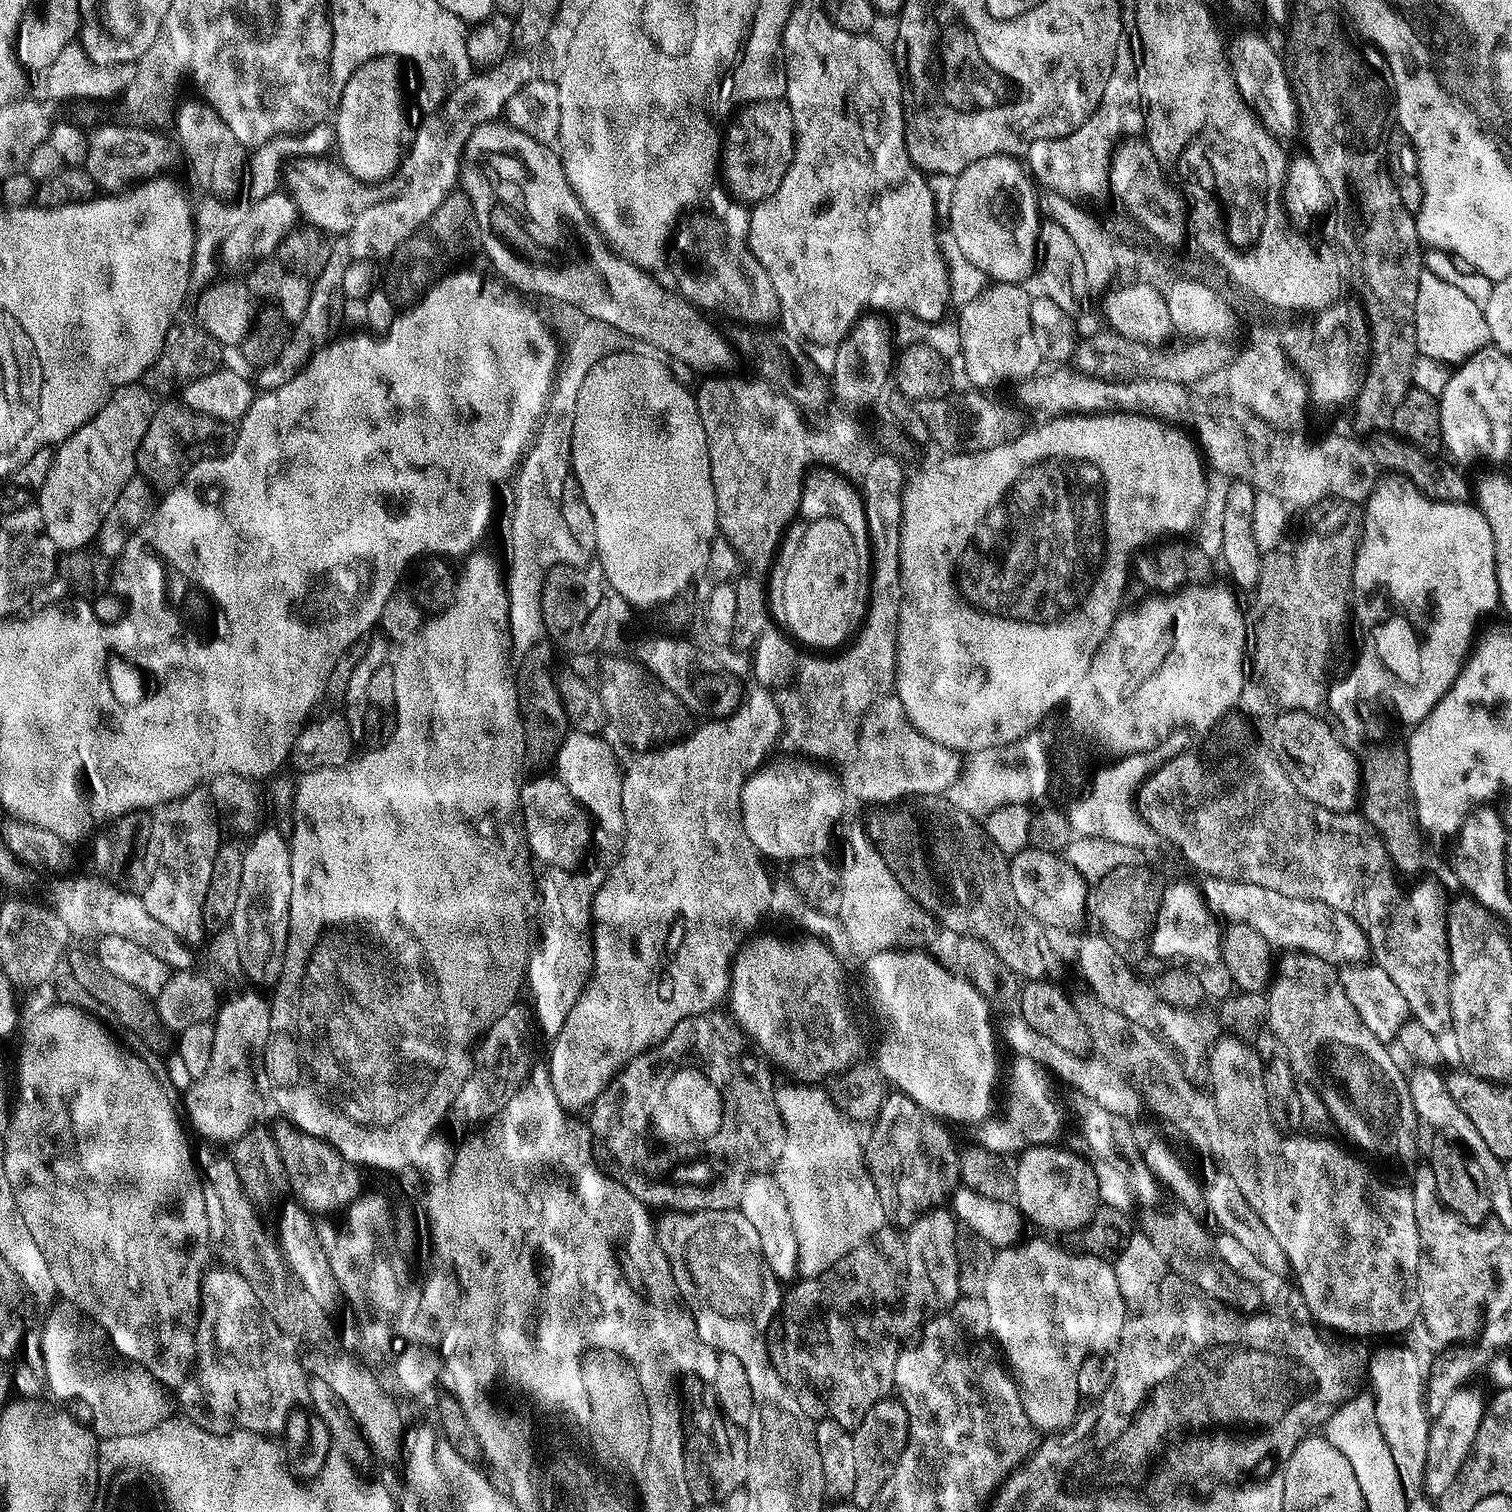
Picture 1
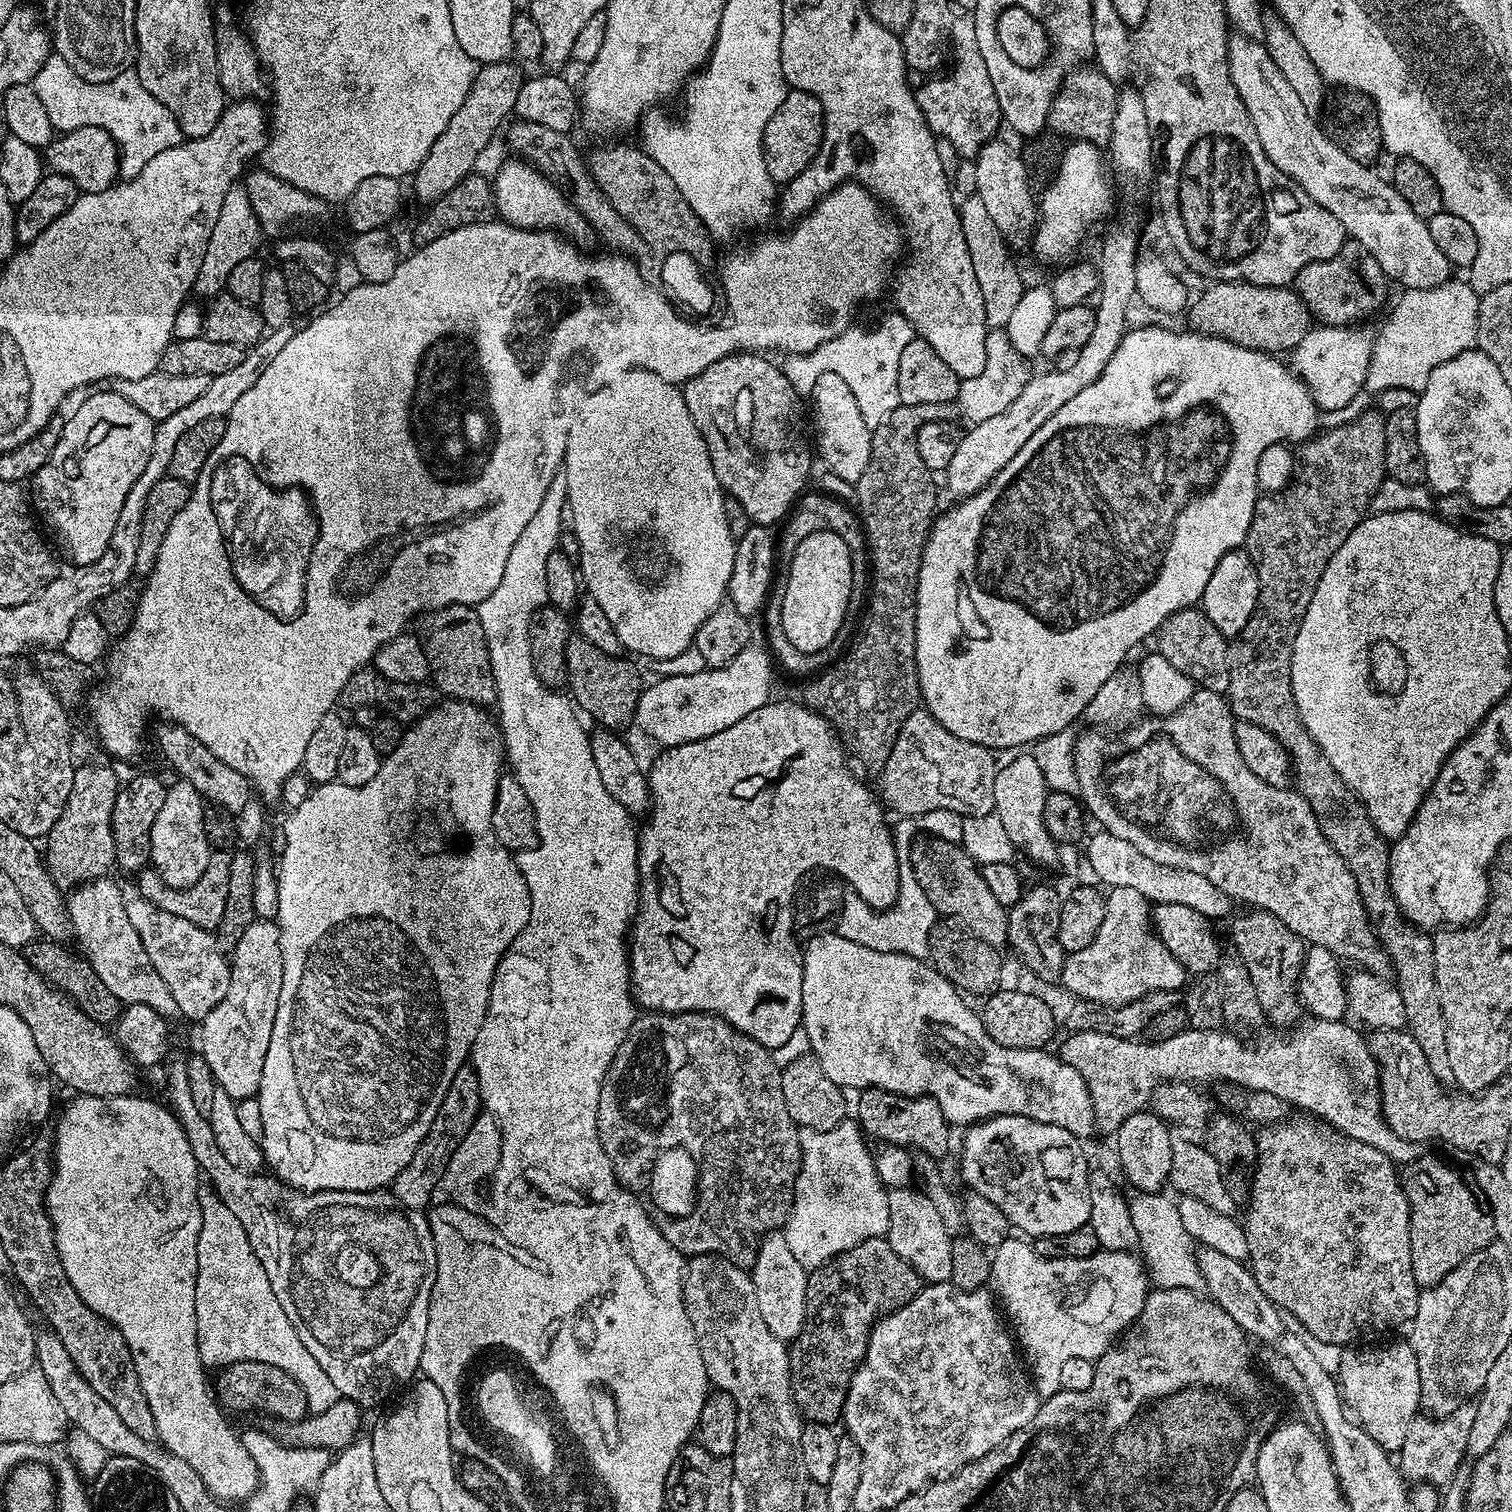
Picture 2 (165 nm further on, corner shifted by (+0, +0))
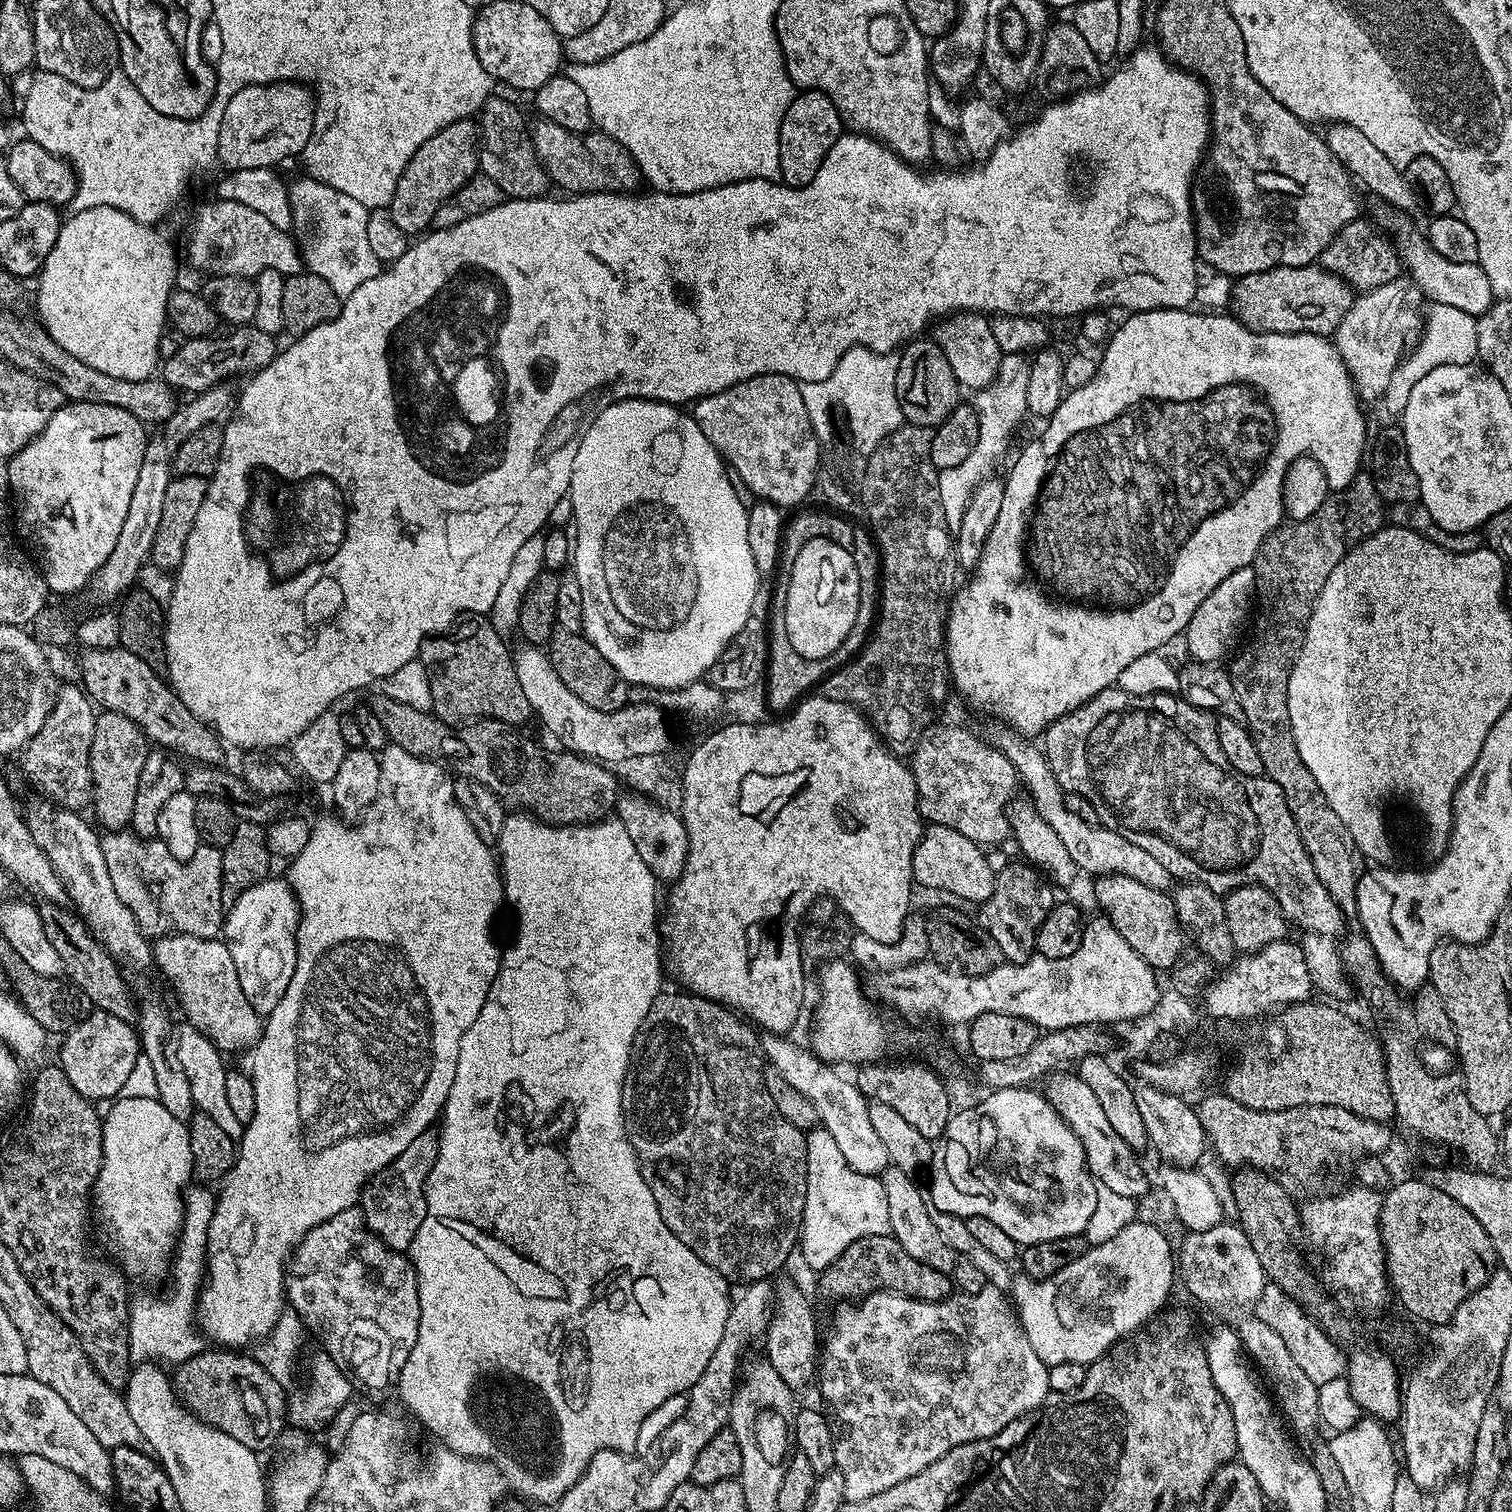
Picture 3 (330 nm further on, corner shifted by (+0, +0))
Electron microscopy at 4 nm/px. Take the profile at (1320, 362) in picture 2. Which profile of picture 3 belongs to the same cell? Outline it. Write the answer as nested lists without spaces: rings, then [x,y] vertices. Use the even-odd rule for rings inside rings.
[[[1407,278],[1386,282],[1386,286],[1378,286],[1353,299],[1346,318],[1336,327],[1334,343],[1346,370],[1352,375],[1352,385],[1361,401],[1383,401],[1394,370],[1398,370],[1410,345],[1424,330],[1425,315],[1426,297],[1420,287]]]

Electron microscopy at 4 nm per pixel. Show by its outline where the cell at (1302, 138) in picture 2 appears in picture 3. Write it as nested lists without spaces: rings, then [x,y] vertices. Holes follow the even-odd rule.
[[[1383,202],[1376,206],[1375,223],[1394,241],[1406,269],[1407,279],[1413,280],[1432,304],[1455,306],[1457,310],[1466,310],[1466,314],[1477,318],[1490,310],[1494,303],[1490,278],[1486,278],[1479,263],[1450,262],[1448,258],[1442,258],[1442,254],[1430,246],[1427,235],[1420,233],[1419,236],[1416,233],[1415,226],[1408,221],[1409,217],[1405,213],[1397,212]]]

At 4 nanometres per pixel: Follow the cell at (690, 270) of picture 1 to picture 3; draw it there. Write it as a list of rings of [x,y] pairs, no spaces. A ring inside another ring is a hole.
[[[543,118],[537,119],[537,123],[531,127],[531,138],[534,150],[545,169],[549,181],[560,188],[565,188],[568,194],[587,194],[589,192],[626,192],[635,193],[639,184],[642,184],[640,169],[633,161],[632,156],[612,136],[608,136],[599,130],[589,130],[585,133],[570,132],[564,127],[558,126]]]

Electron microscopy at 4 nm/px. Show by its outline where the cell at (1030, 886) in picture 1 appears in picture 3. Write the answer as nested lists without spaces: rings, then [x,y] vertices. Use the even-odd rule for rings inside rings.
[[[931,824],[920,839],[920,844],[915,848],[912,859],[913,881],[920,887],[942,888],[946,892],[952,892],[956,897],[981,904],[989,900],[994,892],[996,870],[992,868],[989,858],[984,854],[985,849],[976,844],[972,839],[960,834],[958,830],[953,830],[941,824]]]

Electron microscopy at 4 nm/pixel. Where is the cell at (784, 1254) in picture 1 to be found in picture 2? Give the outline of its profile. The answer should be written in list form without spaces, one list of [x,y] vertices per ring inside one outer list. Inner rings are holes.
[[[771,1231],[761,1240],[750,1275],[754,1290],[758,1294],[758,1310],[762,1313],[762,1319],[765,1320],[770,1334],[785,1342],[795,1340],[804,1325],[809,1273],[798,1262],[798,1258],[794,1258],[781,1231]]]

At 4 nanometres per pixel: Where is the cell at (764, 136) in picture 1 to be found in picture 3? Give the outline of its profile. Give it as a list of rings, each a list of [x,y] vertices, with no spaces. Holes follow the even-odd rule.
[[[815,90],[797,91],[796,97],[792,99],[786,114],[782,118],[782,126],[780,127],[780,145],[778,146],[780,180],[787,184],[789,188],[805,188],[807,184],[814,182],[814,178],[818,174],[826,154],[830,154],[834,142],[838,142],[838,138],[841,135],[842,121],[834,102],[829,96],[825,92],[817,92]]]

